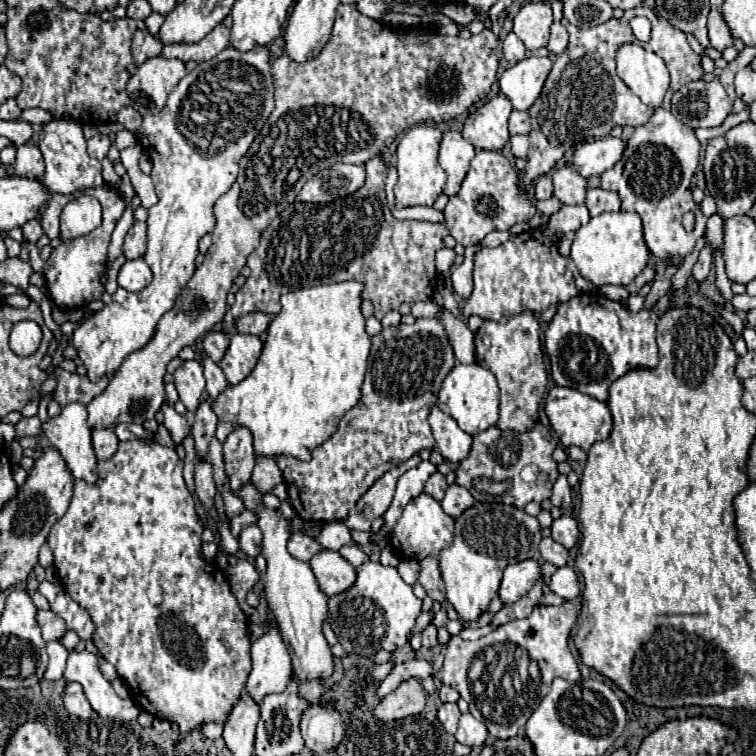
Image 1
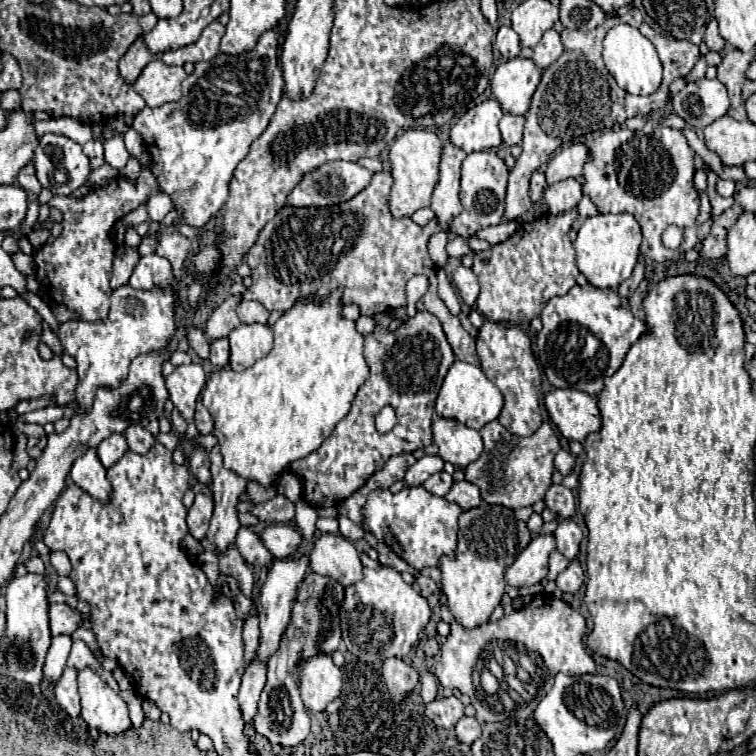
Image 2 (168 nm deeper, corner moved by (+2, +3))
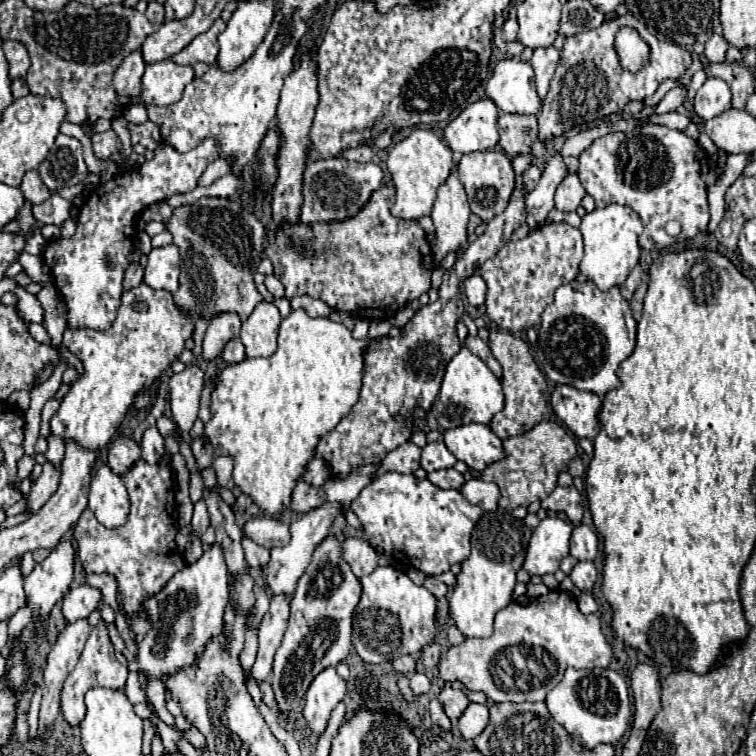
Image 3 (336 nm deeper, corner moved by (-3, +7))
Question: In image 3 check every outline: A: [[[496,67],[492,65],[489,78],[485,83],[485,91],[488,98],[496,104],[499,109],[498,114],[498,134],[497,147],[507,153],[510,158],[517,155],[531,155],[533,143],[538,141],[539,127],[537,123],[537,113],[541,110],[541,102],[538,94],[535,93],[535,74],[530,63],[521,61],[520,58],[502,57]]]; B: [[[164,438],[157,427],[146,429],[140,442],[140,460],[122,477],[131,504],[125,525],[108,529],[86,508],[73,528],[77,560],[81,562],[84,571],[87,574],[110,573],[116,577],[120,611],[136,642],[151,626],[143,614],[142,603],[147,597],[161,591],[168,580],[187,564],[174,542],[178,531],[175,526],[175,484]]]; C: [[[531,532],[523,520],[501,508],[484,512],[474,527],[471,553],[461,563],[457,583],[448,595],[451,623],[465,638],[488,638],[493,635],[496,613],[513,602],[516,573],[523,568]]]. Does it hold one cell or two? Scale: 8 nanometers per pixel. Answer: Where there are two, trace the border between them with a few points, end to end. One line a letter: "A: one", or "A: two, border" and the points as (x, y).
A: two, border (499, 112), (518, 113), (536, 114)
B: two, border (141, 458), (149, 464), (155, 462), (167, 463)
C: one

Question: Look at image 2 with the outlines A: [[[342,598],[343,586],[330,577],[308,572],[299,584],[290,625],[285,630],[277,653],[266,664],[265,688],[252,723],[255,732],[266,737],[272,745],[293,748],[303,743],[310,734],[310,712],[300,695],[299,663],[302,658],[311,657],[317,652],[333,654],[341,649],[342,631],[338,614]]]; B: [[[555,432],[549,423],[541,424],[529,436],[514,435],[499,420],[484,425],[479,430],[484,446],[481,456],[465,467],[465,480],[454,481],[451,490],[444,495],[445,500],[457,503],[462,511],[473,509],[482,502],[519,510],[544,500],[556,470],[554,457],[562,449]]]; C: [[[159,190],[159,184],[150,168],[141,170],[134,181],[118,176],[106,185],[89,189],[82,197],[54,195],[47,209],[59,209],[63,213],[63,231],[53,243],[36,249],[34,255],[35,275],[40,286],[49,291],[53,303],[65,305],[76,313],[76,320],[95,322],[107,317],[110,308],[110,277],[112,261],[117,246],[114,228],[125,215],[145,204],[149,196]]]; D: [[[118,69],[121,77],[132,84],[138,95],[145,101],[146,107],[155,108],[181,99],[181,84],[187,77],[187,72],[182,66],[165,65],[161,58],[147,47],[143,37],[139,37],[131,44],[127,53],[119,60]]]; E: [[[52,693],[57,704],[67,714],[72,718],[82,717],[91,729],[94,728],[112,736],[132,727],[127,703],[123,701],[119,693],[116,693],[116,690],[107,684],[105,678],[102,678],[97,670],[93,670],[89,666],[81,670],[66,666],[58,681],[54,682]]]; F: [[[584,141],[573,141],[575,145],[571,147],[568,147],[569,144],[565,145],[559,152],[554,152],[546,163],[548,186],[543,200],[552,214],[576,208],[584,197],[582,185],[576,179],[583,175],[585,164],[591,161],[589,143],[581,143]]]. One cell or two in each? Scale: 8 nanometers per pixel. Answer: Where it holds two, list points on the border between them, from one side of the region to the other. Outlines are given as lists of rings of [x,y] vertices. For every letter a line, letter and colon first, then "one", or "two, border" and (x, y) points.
A: one
B: two, border (465, 480), (471, 482), (478, 489), (482, 501)
C: one
D: two, border (157, 58), (153, 58), (140, 71), (132, 84)
E: two, border (78, 670), (76, 676), (80, 715)
F: two, border (575, 178), (562, 178), (548, 184)

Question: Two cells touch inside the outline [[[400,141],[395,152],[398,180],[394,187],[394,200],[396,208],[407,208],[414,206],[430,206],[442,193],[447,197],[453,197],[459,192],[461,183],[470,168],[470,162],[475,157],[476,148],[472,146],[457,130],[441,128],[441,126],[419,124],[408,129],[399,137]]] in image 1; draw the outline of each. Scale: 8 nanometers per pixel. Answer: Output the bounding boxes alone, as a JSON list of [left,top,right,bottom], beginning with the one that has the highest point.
[[394,124,447,208],[438,129,476,197]]

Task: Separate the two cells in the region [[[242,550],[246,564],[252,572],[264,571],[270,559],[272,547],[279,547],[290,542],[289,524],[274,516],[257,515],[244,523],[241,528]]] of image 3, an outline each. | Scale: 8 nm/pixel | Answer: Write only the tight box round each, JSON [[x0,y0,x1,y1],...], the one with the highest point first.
[[241,516,290,550],[241,537,270,572]]

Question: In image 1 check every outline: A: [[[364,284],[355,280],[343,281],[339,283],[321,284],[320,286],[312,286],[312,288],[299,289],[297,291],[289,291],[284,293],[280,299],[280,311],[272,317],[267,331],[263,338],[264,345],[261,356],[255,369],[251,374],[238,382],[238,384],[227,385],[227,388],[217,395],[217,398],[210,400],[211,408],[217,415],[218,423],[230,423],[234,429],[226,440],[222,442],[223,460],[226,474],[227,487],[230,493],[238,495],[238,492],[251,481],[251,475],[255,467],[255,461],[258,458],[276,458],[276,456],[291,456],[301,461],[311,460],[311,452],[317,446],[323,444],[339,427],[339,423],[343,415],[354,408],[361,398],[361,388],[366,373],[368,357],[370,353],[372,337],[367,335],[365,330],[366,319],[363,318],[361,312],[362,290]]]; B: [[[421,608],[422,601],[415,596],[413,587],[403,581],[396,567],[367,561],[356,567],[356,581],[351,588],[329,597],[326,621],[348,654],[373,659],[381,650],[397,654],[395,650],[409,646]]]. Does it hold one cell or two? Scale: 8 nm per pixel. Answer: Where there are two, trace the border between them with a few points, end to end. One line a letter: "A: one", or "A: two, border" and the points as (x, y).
A: two, border (234, 429), (243, 426), (250, 431), (252, 447), (256, 458)
B: one

